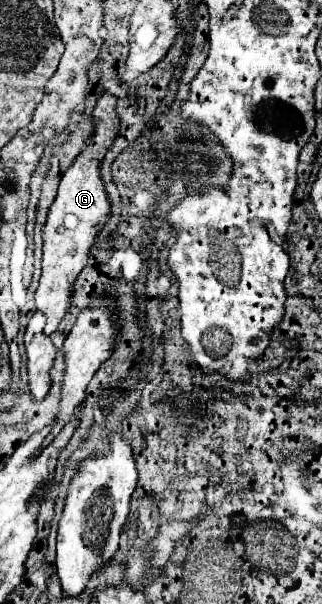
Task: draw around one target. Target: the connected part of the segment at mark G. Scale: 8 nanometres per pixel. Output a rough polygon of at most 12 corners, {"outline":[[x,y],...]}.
{"outline":[[103,94],[43,228],[35,306],[49,336],[109,216],[99,164],[119,130]]}

